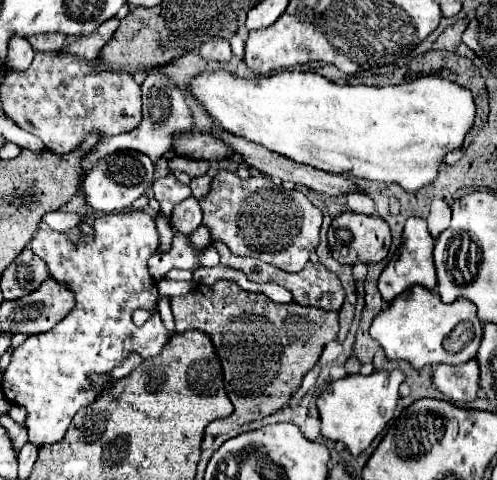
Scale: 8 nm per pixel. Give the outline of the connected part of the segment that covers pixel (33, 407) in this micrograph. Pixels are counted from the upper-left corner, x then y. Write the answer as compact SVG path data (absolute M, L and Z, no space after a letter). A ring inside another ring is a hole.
M133 210L133 212L119 212L119 214L107 214L95 218L93 234L89 236L81 232L77 242L69 240L67 234L63 232L55 232L47 226L41 226L35 232L29 248L33 254L37 254L47 262L51 278L55 278L59 284L67 284L69 290L77 294L75 308L55 328L37 336L29 336L23 344L13 350L11 362L3 375L4 396L11 404L23 406L27 410L25 426L29 430L29 442L43 446L43 444L59 442L65 436L73 416L81 408L95 402L97 392L89 380L91 374L109 374L131 352L139 354L143 360L157 356L163 350L163 346L169 342L171 332L167 332L157 312L159 292L147 268L149 256L153 256L159 250L159 232L155 220L147 212ZM137 308L147 308L153 312L153 316L141 328L137 328L131 320L131 314Z

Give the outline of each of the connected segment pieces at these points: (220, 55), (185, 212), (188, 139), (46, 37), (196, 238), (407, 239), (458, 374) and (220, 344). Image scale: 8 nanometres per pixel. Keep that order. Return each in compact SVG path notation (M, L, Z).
M211 38L207 40L203 46L201 46L201 56L205 58L211 58L211 60L231 60L233 52L231 52L231 46L227 40L221 40L221 38Z
M191 196L183 202L179 202L173 210L173 226L181 232L181 234L191 234L199 224L201 224L201 208L199 202Z
M195 130L177 134L173 152L195 160L225 160L233 156L233 150L223 144L223 140L215 138L213 134L201 134Z
M49 32L49 34L39 34L39 36L31 36L29 38L29 42L31 42L31 46L35 48L35 50L39 50L39 52L59 52L59 50L63 50L63 46L65 46L65 36L63 34L55 34L55 32Z
M199 226L199 228L191 234L191 240L193 240L193 244L195 244L195 248L197 248L197 250L201 250L201 248L209 246L209 244L211 244L209 230L207 230L205 226Z
M411 218L405 224L403 230L403 246L401 246L401 254L395 262L387 264L387 268L381 272L379 276L379 292L383 296L385 302L395 300L401 292L405 292L407 288L419 284L427 290L433 290L437 284L437 276L435 276L435 266L433 266L433 236L427 230L427 222L423 218Z
M477 360L461 366L439 364L433 372L433 384L453 402L473 402L479 390L479 364Z
M219 280L215 282L213 286L205 286L205 284L197 284L189 294L185 296L179 296L179 298L171 298L171 310L173 310L173 318L175 318L175 324L177 324L177 332L185 332L185 330L203 330L205 334L211 336L215 348L217 348L217 354L221 358L221 364L223 364L223 370L227 370L225 374L225 384L227 384L227 390L271 390L271 414L283 406L289 404L293 392L299 388L303 376L315 366L315 346L317 346L317 338L321 338L321 322L323 322L323 316L325 316L325 310L321 308L311 308L311 306L299 306L299 304L275 304L271 302L265 294L255 294L255 292L245 292L243 288L239 288L235 282L231 280Z

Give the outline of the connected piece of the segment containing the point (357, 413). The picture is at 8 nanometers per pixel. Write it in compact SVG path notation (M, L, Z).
M393 370L393 372L373 372L369 376L353 374L329 382L317 398L321 436L333 442L343 442L353 456L359 456L393 418L399 400L399 386L403 380L405 380L403 372Z

